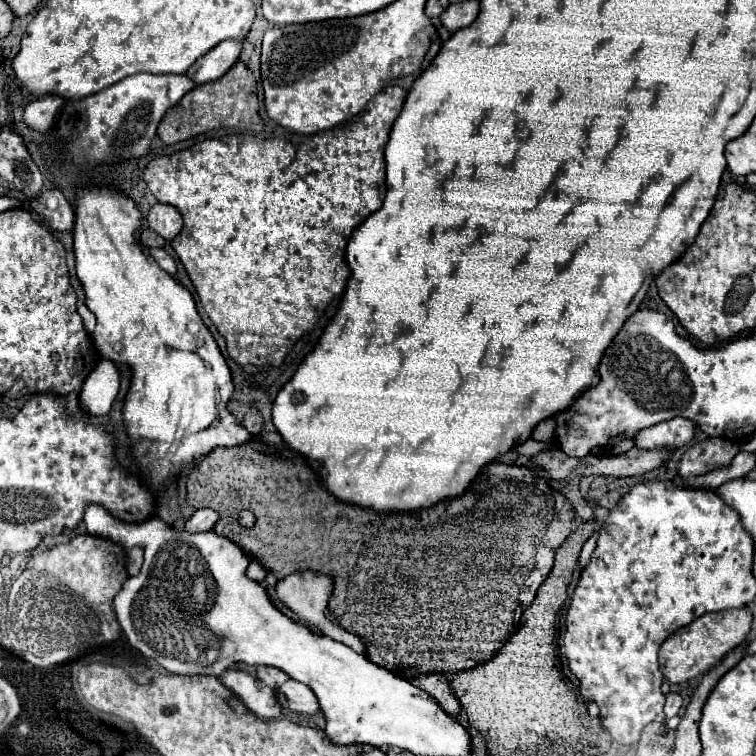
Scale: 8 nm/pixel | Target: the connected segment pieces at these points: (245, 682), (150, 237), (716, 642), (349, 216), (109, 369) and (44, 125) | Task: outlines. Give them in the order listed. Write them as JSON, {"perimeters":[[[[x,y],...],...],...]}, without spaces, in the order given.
{"perimeters":[[[[233,669],[233,671],[225,671],[219,679],[259,719],[275,719],[281,715],[281,705],[277,705],[275,691],[269,689],[265,683],[261,683],[257,677]]],[[[145,229],[145,231],[141,233],[141,243],[143,243],[145,247],[163,247],[163,245],[165,245],[165,241],[161,239],[161,235],[157,235],[153,229]]],[[[747,607],[727,609],[717,613],[707,613],[697,617],[687,627],[677,629],[659,649],[659,667],[667,681],[685,683],[697,675],[703,675],[713,665],[717,665],[731,649],[741,645],[751,629],[751,613]]],[[[389,85],[381,91],[381,101],[369,105],[363,113],[359,113],[357,117],[321,131],[317,135],[287,135],[285,141],[277,139],[271,143],[265,143],[253,135],[233,135],[233,137],[223,137],[223,139],[205,139],[185,151],[173,153],[171,157],[157,157],[147,165],[147,175],[145,183],[151,189],[151,193],[157,197],[159,203],[169,203],[173,207],[179,209],[179,213],[183,215],[183,231],[179,233],[177,239],[171,241],[175,253],[179,255],[181,263],[185,265],[191,283],[195,285],[195,291],[199,295],[199,301],[205,309],[205,313],[209,315],[209,319],[213,321],[213,325],[217,327],[217,331],[227,339],[227,353],[229,357],[239,363],[251,363],[251,365],[273,365],[279,367],[285,359],[285,355],[293,349],[295,341],[309,329],[315,327],[317,319],[321,317],[321,309],[327,309],[327,305],[331,303],[333,297],[339,297],[345,291],[347,279],[351,277],[351,271],[345,263],[345,249],[349,243],[349,237],[353,233],[353,229],[357,225],[361,225],[371,213],[375,213],[377,209],[381,209],[383,205],[383,197],[385,197],[385,159],[383,159],[383,147],[387,143],[389,131],[403,107],[405,101],[405,89],[399,85]]],[[[101,359],[97,367],[89,373],[79,393],[81,409],[87,407],[91,415],[107,415],[113,399],[117,397],[121,385],[121,373],[113,361]]],[[[47,95],[43,99],[37,99],[33,103],[29,103],[29,107],[25,109],[25,121],[29,127],[37,129],[37,131],[47,131],[55,125],[59,111],[63,107],[65,99],[55,97],[55,95]]]]}

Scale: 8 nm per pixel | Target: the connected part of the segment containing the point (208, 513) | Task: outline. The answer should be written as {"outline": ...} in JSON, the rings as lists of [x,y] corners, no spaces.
{"outline":[[[197,509],[197,511],[189,517],[185,529],[187,529],[189,533],[211,531],[213,525],[217,523],[217,519],[219,519],[219,513],[217,513],[217,511],[213,511],[213,509]]]}

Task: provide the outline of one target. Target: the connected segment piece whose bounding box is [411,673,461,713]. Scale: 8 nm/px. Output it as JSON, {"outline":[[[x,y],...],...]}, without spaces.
{"outline":[[[429,673],[429,675],[421,675],[411,679],[413,685],[417,685],[419,689],[423,689],[425,693],[429,693],[431,697],[435,697],[435,701],[441,705],[441,709],[445,709],[447,713],[459,713],[461,705],[455,699],[455,695],[449,689],[447,679],[441,673]]]}

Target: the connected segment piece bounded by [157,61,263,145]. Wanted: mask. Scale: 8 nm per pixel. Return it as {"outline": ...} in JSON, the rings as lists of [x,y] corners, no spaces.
{"outline":[[[237,61],[221,79],[197,85],[191,89],[165,117],[161,119],[161,125],[157,127],[157,135],[163,143],[173,145],[191,137],[197,137],[207,131],[215,129],[243,129],[243,131],[261,131],[263,121],[257,113],[259,109],[259,99],[257,99],[257,87],[255,87],[255,77],[253,73]]]}

